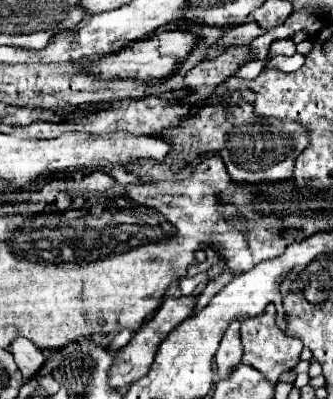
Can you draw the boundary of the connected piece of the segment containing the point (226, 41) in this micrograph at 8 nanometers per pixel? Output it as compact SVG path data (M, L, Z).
M249 21L249 23L243 23L243 25L237 25L237 27L231 27L217 43L217 47L211 47L209 49L209 57L217 57L217 53L223 53L223 49L229 49L229 47L237 47L237 45L249 45L249 41L253 41L255 37L259 37L261 33L261 27L255 23L255 21Z

